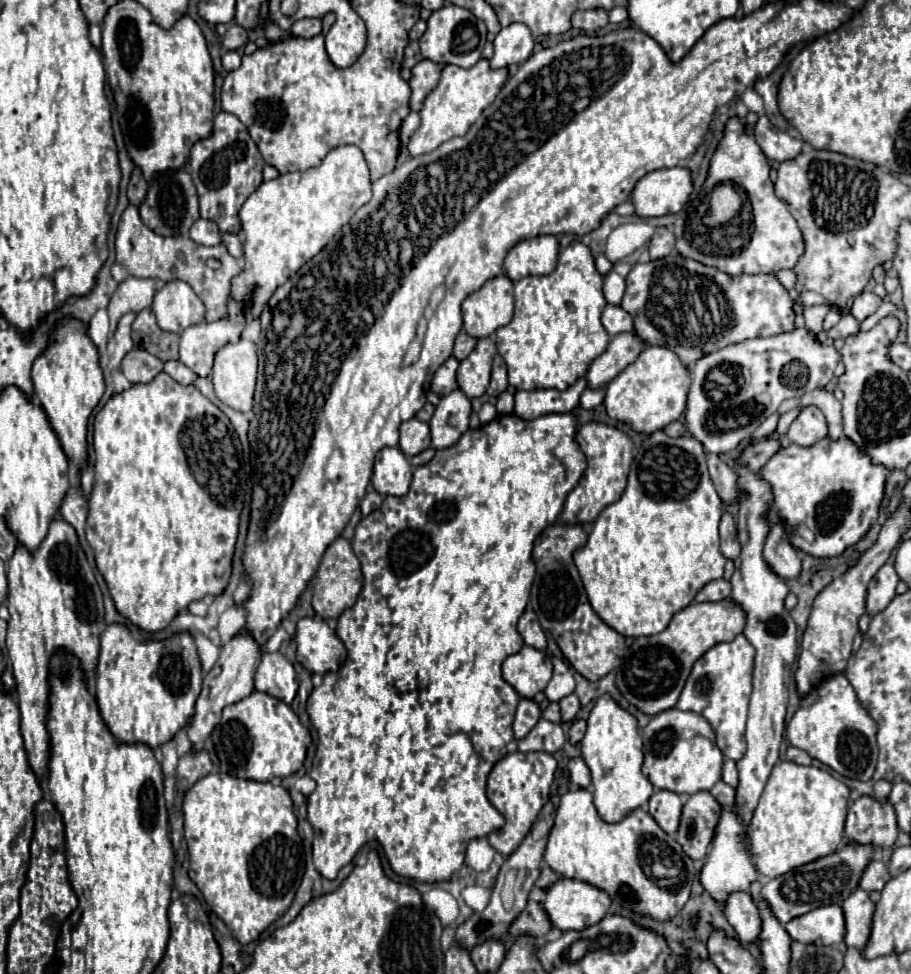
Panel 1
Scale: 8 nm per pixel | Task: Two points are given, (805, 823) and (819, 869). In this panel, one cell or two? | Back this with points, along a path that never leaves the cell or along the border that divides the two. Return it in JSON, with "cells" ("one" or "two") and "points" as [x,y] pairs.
{"cells":"two","points":[[780,876],[799,866],[803,866],[803,864],[808,864],[813,862],[813,860],[818,860],[823,858],[823,856],[832,854],[845,842]]}

